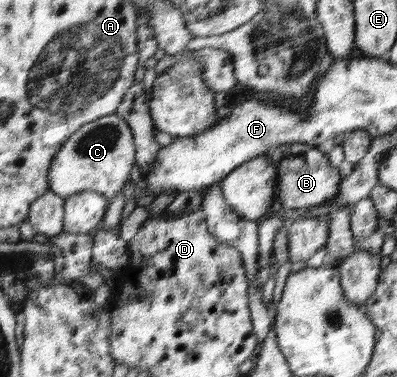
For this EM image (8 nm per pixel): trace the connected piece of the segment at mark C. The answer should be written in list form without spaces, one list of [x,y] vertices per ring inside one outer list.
[[[118,115],[95,119],[76,130],[50,162],[49,191],[68,198],[80,191],[96,191],[112,199],[120,192],[134,165],[134,141],[129,125]]]

